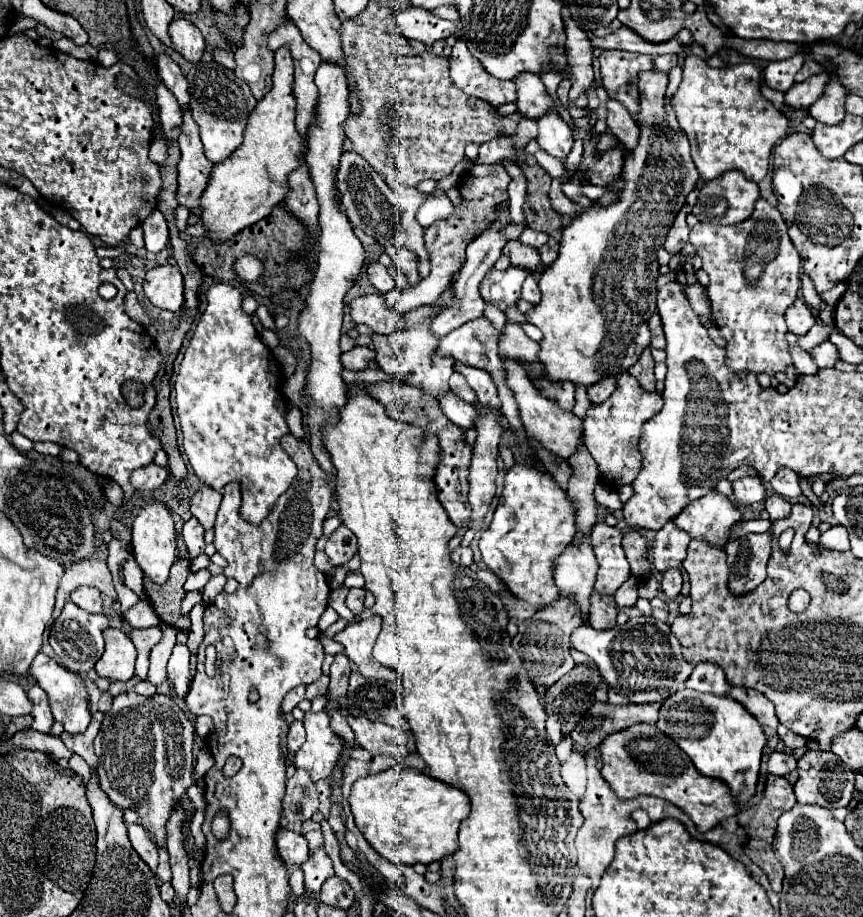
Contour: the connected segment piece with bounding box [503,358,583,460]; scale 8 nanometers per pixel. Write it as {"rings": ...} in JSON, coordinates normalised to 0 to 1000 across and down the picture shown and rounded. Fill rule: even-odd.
{"rings":[[[592,390],[583,393],[583,401],[585,401],[585,419],[590,421],[590,425],[594,427],[599,443],[601,443],[601,456],[606,460],[606,467],[611,471],[613,478],[620,478],[622,482],[627,482],[634,491],[638,491],[641,495],[650,497],[650,499],[659,499],[666,493],[666,486],[671,482],[673,475],[673,465],[676,460],[664,451],[664,449],[655,449],[650,445],[643,445],[632,432],[625,430],[625,425],[620,425],[618,417],[613,417],[613,410],[608,406],[608,401]]]}

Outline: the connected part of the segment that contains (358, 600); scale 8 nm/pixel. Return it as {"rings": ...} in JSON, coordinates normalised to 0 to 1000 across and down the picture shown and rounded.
{"rings":[[[407,641],[404,643],[404,648],[402,648],[402,663],[409,667],[409,672],[418,672],[421,654],[423,654],[423,643],[421,641]]]}

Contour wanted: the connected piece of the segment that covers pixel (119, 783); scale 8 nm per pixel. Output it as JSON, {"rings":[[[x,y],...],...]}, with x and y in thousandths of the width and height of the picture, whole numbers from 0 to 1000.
{"rings":[[[145,755],[140,759],[131,761],[129,774],[122,779],[122,785],[117,790],[117,796],[110,805],[110,822],[115,827],[112,831],[112,844],[117,848],[117,859],[126,868],[126,872],[143,881],[143,883],[156,883],[161,888],[163,901],[177,909],[180,920],[184,925],[194,925],[194,896],[200,888],[200,883],[207,879],[212,866],[224,857],[224,824],[221,816],[226,811],[226,792],[217,783],[217,779],[191,757],[180,759],[161,759],[156,755]]]}

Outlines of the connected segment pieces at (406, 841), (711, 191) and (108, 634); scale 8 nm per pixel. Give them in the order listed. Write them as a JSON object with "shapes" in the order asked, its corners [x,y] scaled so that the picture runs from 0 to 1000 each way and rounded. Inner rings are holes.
{"shapes":[[[[458,835],[458,838],[451,838],[446,842],[416,848],[407,859],[404,877],[407,877],[407,885],[411,890],[411,899],[421,907],[425,918],[444,936],[448,936],[458,942],[472,942],[472,944],[476,944],[481,940],[490,940],[490,942],[506,940],[516,931],[518,933],[525,931],[532,899],[546,885],[543,868],[534,859],[518,855],[518,853],[511,853],[495,842],[486,842],[481,838],[469,838],[469,835]]],[[[847,185],[815,201],[803,233],[810,242],[854,244],[870,236],[879,216],[879,203],[868,198],[861,188]]],[[[122,685],[122,711],[110,724],[110,731],[115,737],[122,737],[126,742],[149,742],[156,731],[156,718],[159,709],[149,694],[136,685]]]]}

